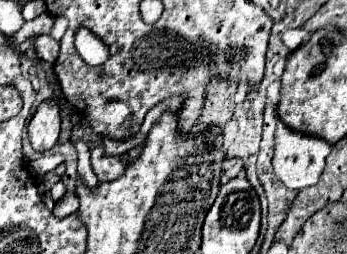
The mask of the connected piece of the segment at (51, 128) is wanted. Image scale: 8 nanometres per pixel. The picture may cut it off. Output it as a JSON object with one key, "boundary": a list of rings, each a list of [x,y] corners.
{"boundary":[[[46,100],[38,106],[34,118],[28,124],[28,134],[34,150],[50,150],[60,136],[60,106],[56,100]]]}

